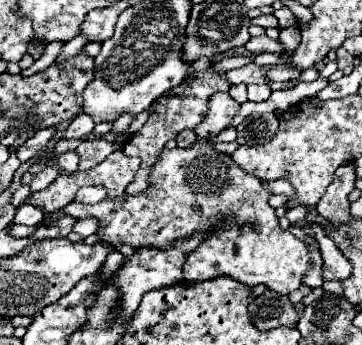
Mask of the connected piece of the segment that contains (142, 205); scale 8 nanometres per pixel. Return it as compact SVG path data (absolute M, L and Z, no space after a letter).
M214 93L208 101L208 115L194 129L198 135L196 143L188 149L162 151L160 161L152 169L150 189L146 189L146 193L104 199L96 205L72 201L64 209L46 213L44 217L70 215L76 220L94 217L98 219L96 235L100 243L114 249L122 243L134 249L168 249L198 231L206 231L206 237L184 261L186 281L194 283L230 275L250 287L262 283L282 295L296 291L304 275L312 269L308 245L280 227L276 211L268 205L272 193L266 189L264 181L238 167L230 155L214 149L216 135L232 123L240 107L242 105L228 93Z

